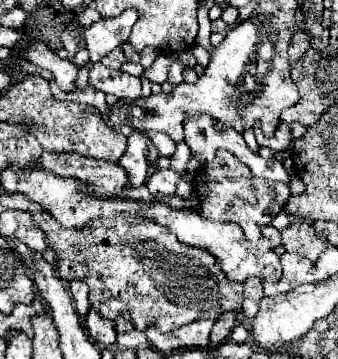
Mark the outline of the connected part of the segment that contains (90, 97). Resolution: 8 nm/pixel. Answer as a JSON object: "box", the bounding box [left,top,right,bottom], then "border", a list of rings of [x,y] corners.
{"box":[49,81,107,114],"border":[[[52,81],[49,82],[49,85],[53,98],[57,98],[57,100],[73,100],[73,102],[81,102],[81,104],[89,104],[89,106],[95,106],[99,112],[105,112],[105,114],[107,114],[107,102],[105,102],[105,94],[103,94],[103,92],[97,92],[97,90],[89,88],[89,86],[85,86],[83,90],[63,92]]]}

